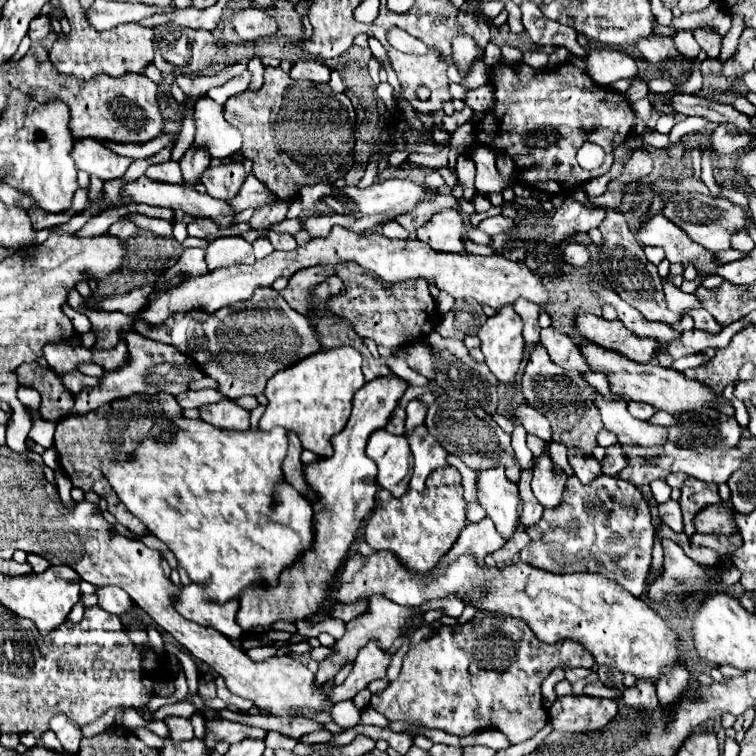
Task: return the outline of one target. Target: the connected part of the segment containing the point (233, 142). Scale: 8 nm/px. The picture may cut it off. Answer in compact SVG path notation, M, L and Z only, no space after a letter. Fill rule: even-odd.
M201 97L195 103L197 135L195 145L207 147L212 158L226 158L241 149L241 133L232 125L223 123L223 107L211 97Z

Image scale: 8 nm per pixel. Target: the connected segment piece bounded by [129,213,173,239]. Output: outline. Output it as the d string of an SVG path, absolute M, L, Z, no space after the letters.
M129 213L129 217L137 223L139 229L151 231L159 237L171 239L173 237L173 221L165 221L165 219L157 219L157 217L147 217L147 215L139 215L139 213Z

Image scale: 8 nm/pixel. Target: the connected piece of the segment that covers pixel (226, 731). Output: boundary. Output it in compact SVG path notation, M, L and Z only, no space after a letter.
M225 719L213 721L207 725L207 735L205 735L207 747L213 747L217 741L227 741L229 745L233 745L243 739L265 739L265 731L259 727L233 723L233 721L225 721Z

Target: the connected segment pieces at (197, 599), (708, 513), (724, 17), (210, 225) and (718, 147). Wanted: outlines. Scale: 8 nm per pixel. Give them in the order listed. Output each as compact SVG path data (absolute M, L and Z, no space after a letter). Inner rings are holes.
M191 583L181 589L181 595L173 595L171 601L173 601L173 607L181 611L185 619L201 623L205 627L213 627L231 641L237 641L243 635L243 629L235 621L239 599L213 603L207 599L205 591L201 591L197 583Z
M709 505L701 509L695 519L697 533L715 533L715 535L733 535L735 523L733 523L733 507L729 505Z
M719 13L719 15L715 17L713 29L715 29L719 35L725 35L725 33L731 29L731 17L729 17L727 13Z
M197 219L187 223L187 233L193 237L207 237L207 235L217 235L219 225L213 223L211 219Z
M717 127L717 131L711 135L711 151L717 155L717 157L727 157L739 149L747 149L749 147L749 135L745 131L739 131L741 137L735 137L735 135L729 135L725 131L725 127Z

